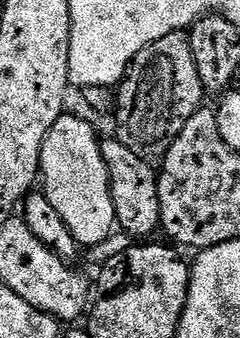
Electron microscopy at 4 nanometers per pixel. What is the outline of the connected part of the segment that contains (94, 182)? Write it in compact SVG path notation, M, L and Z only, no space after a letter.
M65 113L54 121L46 141L42 141L40 173L42 176L42 193L58 209L62 221L70 225L81 248L96 247L104 243L117 226L114 213L114 201L110 197L108 170L106 161L102 161L101 140L96 139L96 131L84 119Z

